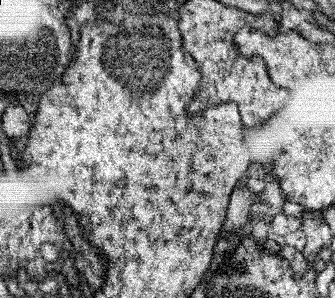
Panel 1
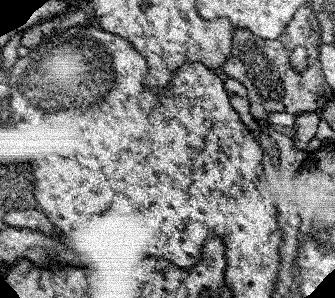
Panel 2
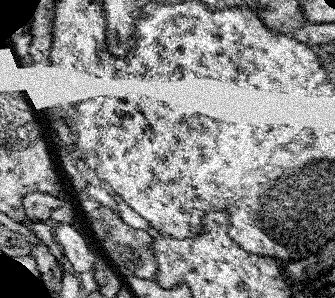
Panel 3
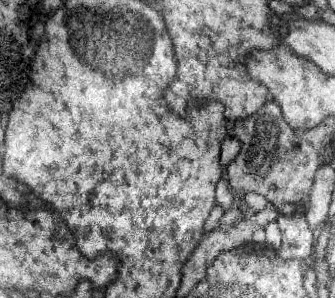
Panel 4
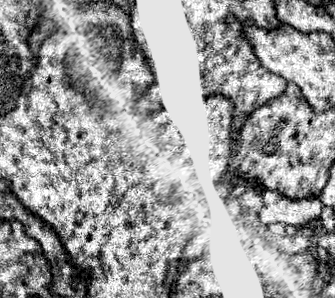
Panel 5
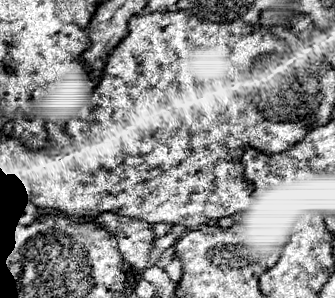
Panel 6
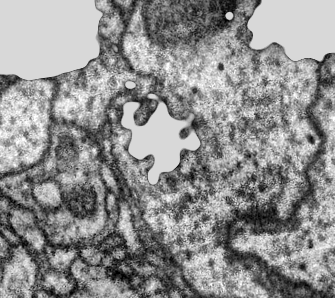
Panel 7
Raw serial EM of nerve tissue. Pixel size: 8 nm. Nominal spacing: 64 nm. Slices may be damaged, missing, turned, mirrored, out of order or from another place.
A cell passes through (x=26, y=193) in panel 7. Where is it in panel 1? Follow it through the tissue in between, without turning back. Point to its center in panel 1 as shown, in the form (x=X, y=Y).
(x=310, y=162)

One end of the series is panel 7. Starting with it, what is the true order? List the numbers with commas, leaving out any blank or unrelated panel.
7, 3, 2, 4, 6, 5, 1

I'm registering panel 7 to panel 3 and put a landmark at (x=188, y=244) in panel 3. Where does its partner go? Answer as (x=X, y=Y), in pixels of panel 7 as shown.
(x=105, y=105)

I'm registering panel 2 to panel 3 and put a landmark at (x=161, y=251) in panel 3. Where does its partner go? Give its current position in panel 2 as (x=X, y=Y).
(x=217, y=53)

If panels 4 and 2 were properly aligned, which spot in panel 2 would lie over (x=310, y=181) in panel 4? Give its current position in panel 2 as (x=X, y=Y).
(x=319, y=68)

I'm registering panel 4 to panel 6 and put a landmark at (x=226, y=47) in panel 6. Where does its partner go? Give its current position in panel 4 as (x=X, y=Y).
(x=56, y=81)

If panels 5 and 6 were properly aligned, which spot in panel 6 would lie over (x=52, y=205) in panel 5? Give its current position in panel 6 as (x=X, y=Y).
(x=116, y=80)

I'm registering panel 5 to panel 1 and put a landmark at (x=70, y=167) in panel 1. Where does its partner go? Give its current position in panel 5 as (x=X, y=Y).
(x=41, y=185)

